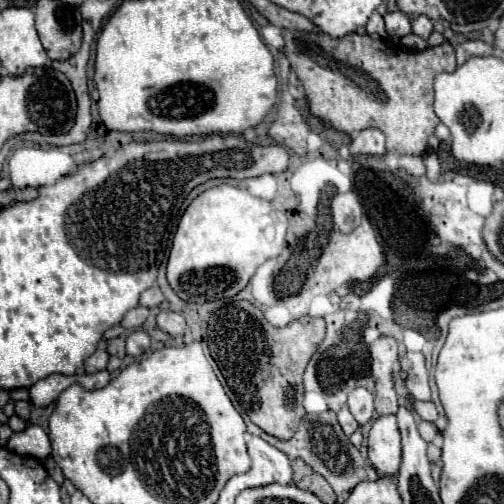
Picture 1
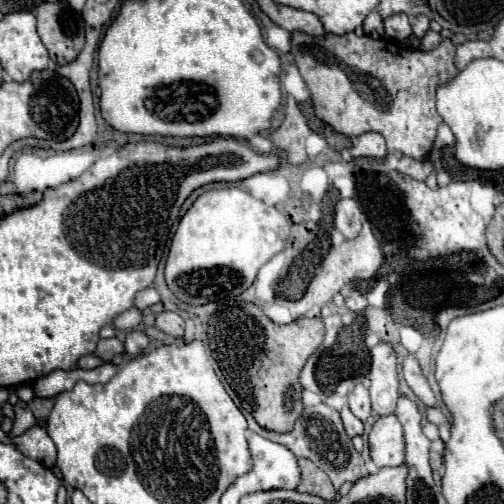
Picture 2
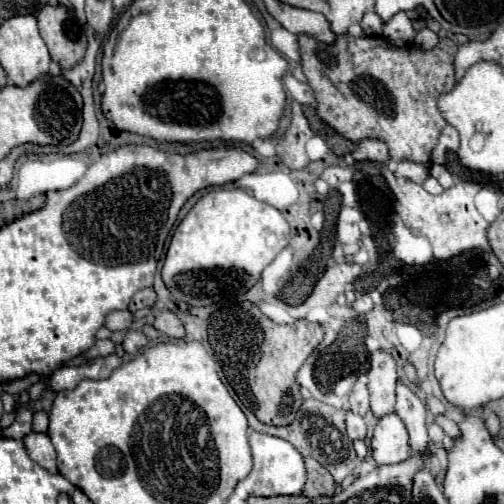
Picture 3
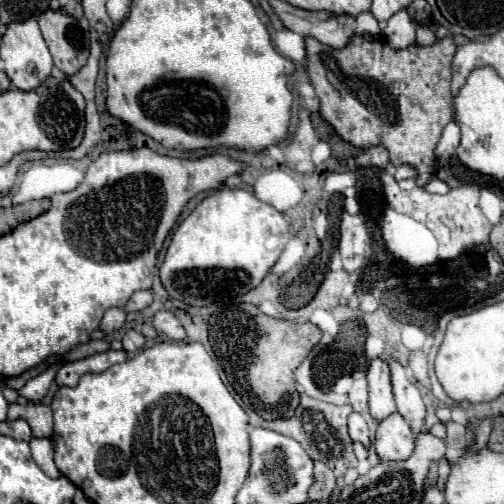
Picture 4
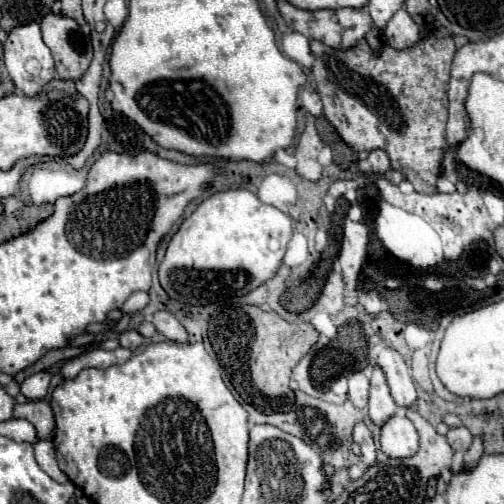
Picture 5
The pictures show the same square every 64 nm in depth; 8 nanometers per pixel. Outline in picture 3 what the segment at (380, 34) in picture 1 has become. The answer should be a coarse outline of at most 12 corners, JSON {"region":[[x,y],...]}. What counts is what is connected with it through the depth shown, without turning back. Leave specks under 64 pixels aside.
{"region":[[366,12],[360,26],[366,36],[382,36],[382,20]]}

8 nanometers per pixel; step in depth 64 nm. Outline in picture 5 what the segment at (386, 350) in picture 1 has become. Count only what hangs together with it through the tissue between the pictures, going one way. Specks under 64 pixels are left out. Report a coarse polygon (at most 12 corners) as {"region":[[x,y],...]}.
{"region":[[374,366],[368,416],[382,426],[398,410],[384,372]]}

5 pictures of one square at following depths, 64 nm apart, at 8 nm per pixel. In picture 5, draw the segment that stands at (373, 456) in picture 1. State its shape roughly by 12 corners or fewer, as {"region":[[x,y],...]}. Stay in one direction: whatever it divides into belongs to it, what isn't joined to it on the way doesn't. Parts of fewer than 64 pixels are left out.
{"region":[[396,414],[382,426],[380,444],[390,458],[418,452],[418,430]]}

